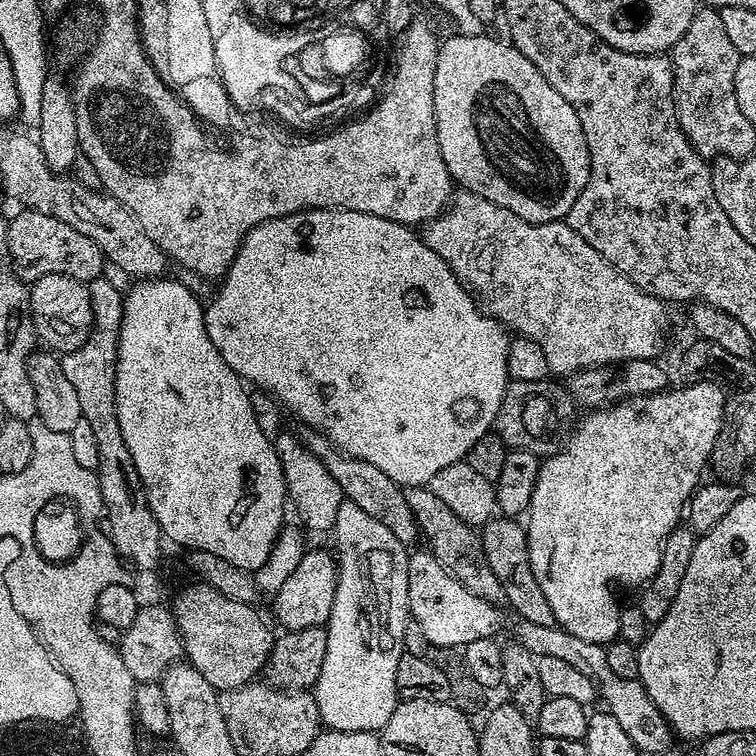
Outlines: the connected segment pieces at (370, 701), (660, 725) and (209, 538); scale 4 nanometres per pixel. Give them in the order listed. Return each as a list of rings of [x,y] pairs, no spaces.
[[[343,502],[334,519],[331,535],[336,535],[338,553],[338,586],[334,594],[334,610],[326,625],[326,662],[322,662],[322,674],[314,695],[318,702],[320,723],[333,732],[375,732],[390,722],[398,703],[398,658],[404,656],[404,635],[410,622],[408,610],[408,557],[409,549],[391,530],[386,530],[378,518],[370,518],[366,510],[358,510],[356,504]]]
[[[520,620],[517,623],[515,639],[526,650],[530,650],[533,656],[539,658],[558,658],[561,662],[570,662],[574,670],[579,670],[581,674],[586,674],[590,682],[598,689],[599,699],[604,699],[603,707],[614,717],[618,718],[622,730],[630,734],[630,742],[640,749],[641,753],[664,752],[674,741],[673,733],[668,724],[664,721],[663,714],[654,706],[654,702],[646,694],[644,687],[640,685],[639,679],[620,678],[610,670],[607,662],[607,650],[603,644],[586,642],[582,638],[574,638],[565,628],[550,626],[534,626],[534,622]]]
[[[144,278],[132,289],[127,289],[122,310],[122,326],[118,338],[118,362],[116,363],[116,405],[118,406],[118,426],[122,426],[122,439],[126,442],[126,450],[130,450],[130,458],[134,458],[134,470],[138,470],[138,478],[144,487],[146,498],[150,502],[150,510],[158,522],[161,533],[168,536],[184,550],[206,550],[206,554],[218,554],[218,558],[226,558],[230,566],[238,566],[244,572],[255,573],[270,558],[280,529],[285,527],[284,502],[289,495],[287,482],[283,478],[282,463],[275,453],[273,437],[264,433],[260,420],[256,417],[256,408],[248,397],[249,389],[238,373],[226,366],[226,358],[218,354],[218,346],[210,342],[210,334],[206,334],[204,325],[205,305],[184,284],[169,278]]]

